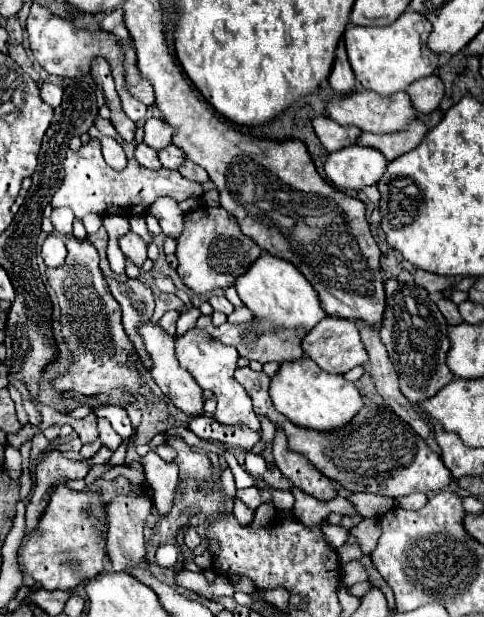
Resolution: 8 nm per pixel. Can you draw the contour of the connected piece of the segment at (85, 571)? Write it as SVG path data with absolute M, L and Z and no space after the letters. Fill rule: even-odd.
M68 485L56 487L52 499L32 535L24 537L24 543L18 549L18 565L22 573L34 577L44 589L64 589L72 591L84 579L98 577L100 571L104 573L108 565L104 565L106 557L106 533L108 533L108 519L106 519L106 501L94 491L74 491ZM72 561L80 567L72 569Z

